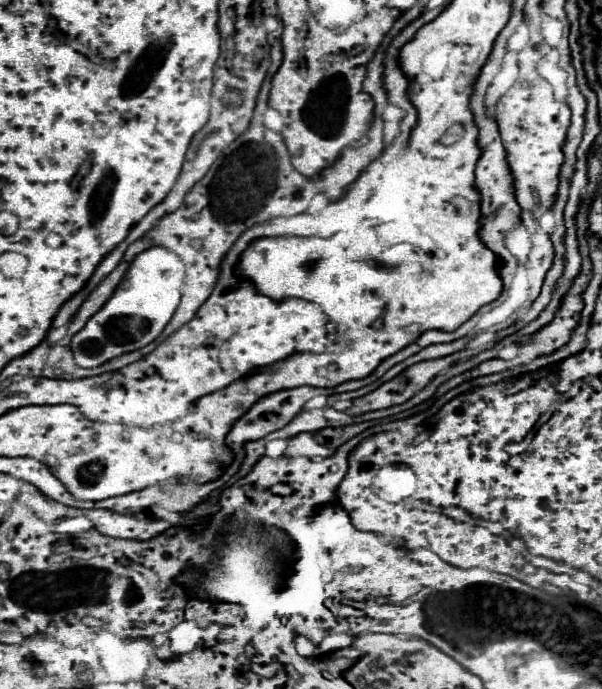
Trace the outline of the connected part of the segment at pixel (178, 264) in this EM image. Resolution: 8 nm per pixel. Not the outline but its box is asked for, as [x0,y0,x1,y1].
[72,247,184,367]

